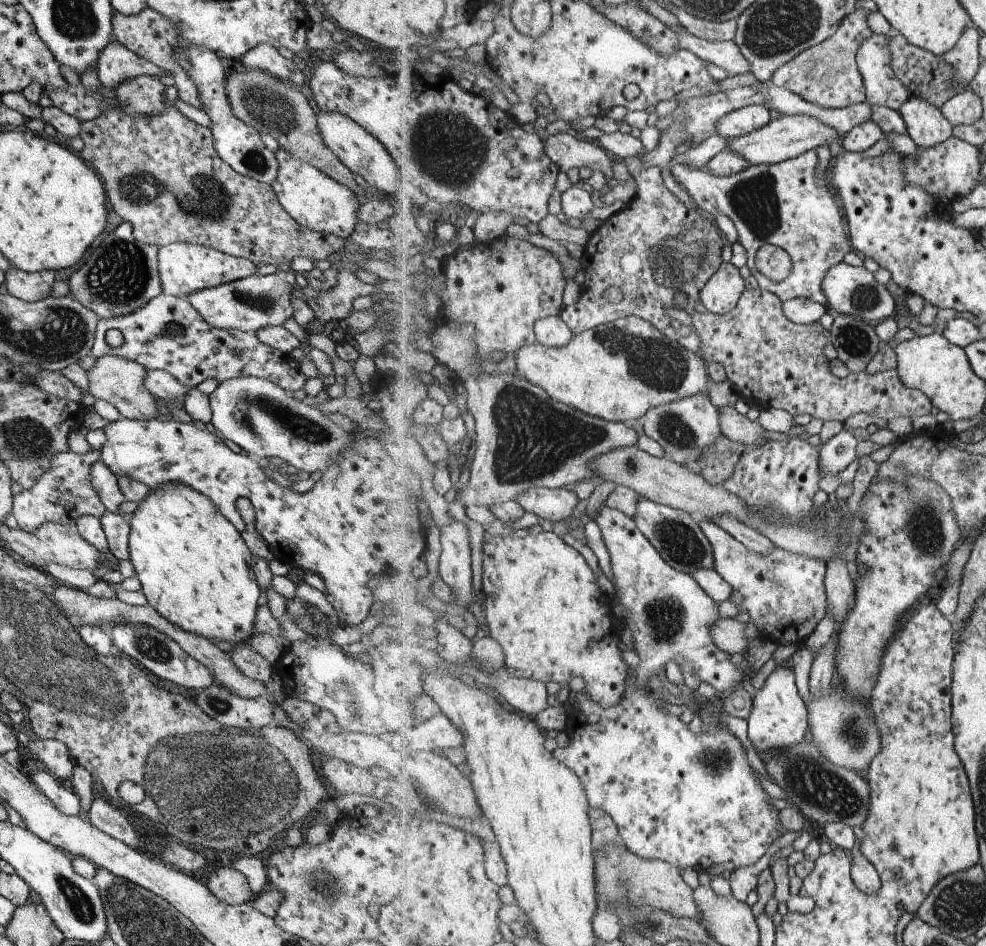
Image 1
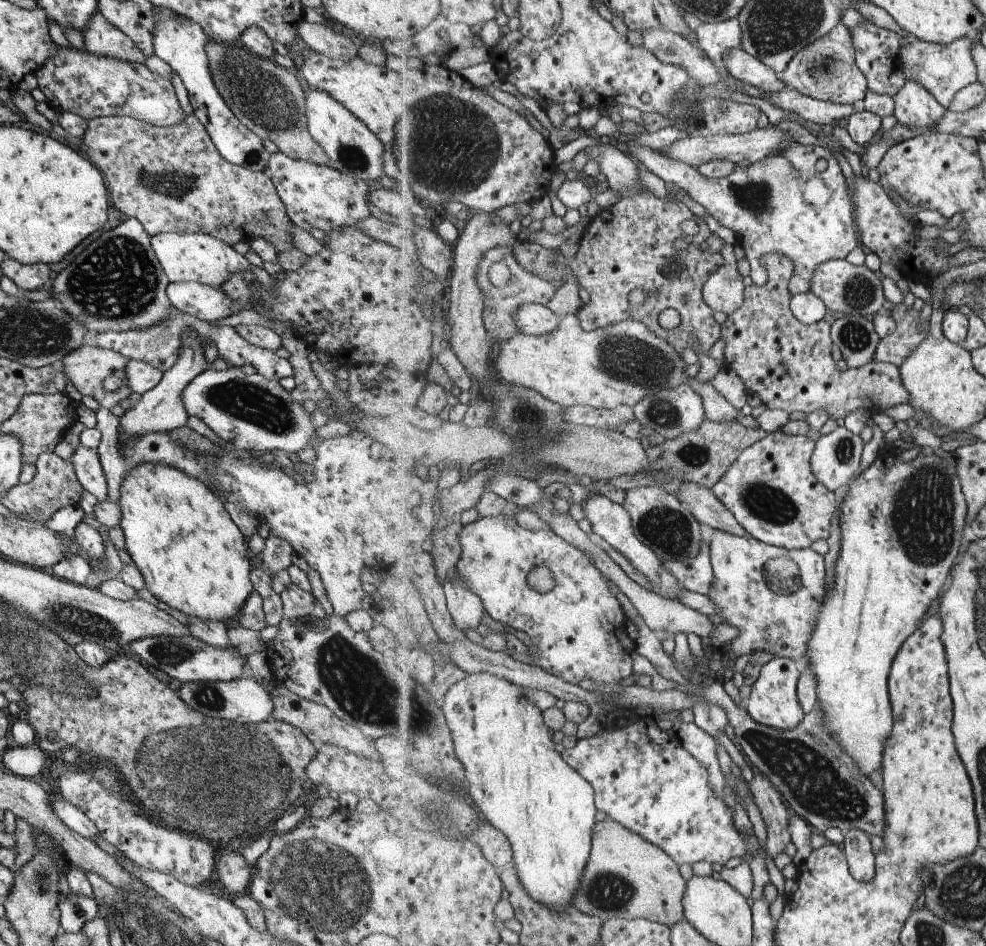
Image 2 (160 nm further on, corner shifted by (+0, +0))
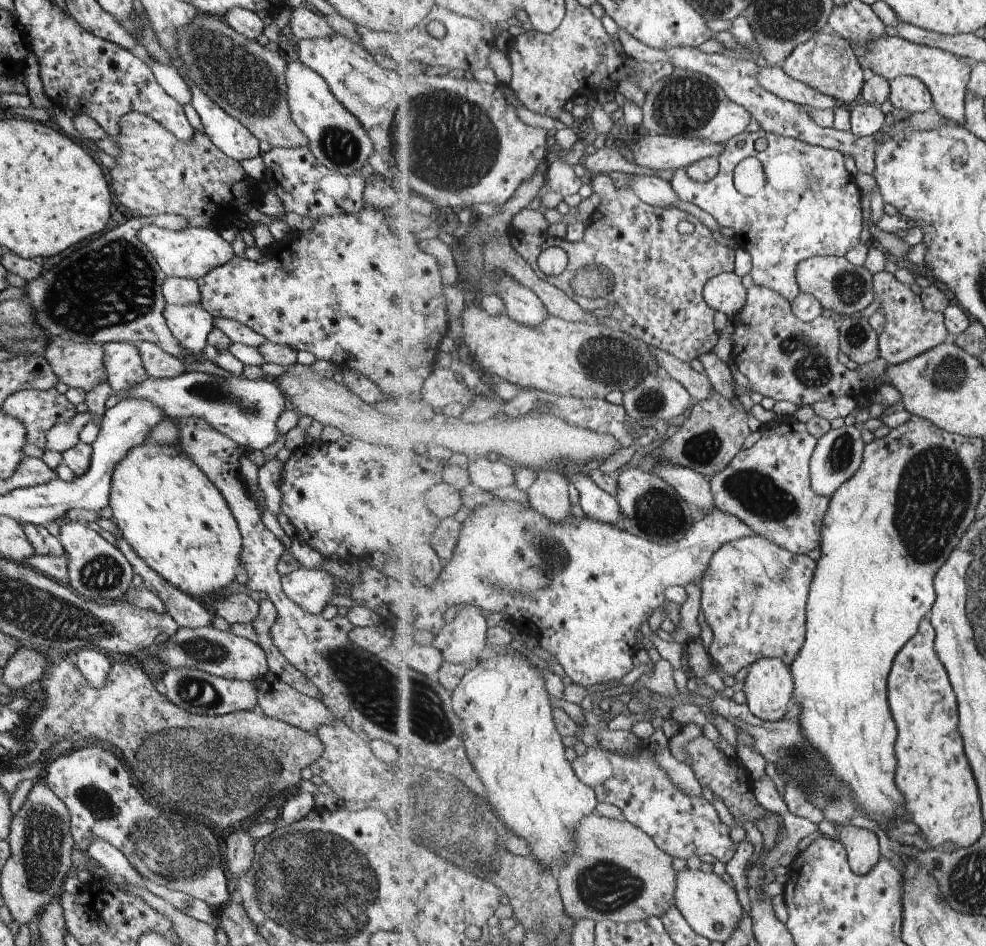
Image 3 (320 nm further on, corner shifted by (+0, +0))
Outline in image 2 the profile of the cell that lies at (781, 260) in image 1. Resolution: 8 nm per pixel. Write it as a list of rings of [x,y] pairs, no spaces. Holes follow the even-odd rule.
[[[771,252],[763,258],[769,281],[766,286],[746,288],[746,302],[722,324],[725,339],[725,364],[735,371],[756,392],[768,409],[785,410],[811,415],[826,409],[833,419],[844,419],[851,412],[865,409],[883,412],[893,406],[911,404],[911,394],[902,381],[896,364],[873,360],[865,367],[839,370],[833,360],[832,324],[821,320],[808,325],[799,321],[791,310],[793,295],[790,282],[795,264],[789,256]]]

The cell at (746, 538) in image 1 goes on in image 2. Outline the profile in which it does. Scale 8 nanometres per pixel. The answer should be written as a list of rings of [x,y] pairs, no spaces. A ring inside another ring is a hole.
[[[683,481],[678,499],[694,512],[700,523],[709,525],[714,530],[741,537],[751,537],[737,518],[725,507],[725,504],[714,494],[711,487]]]

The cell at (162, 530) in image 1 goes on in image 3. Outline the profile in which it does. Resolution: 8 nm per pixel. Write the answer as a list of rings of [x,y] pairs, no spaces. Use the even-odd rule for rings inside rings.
[[[145,441],[139,446],[133,446],[127,450],[127,454],[121,458],[121,462],[115,466],[110,478],[110,494],[108,506],[113,513],[112,520],[117,526],[118,532],[127,545],[131,546],[131,550],[137,554],[137,558],[141,558],[145,562],[147,568],[151,568],[155,574],[159,574],[159,578],[163,578],[165,582],[169,582],[175,590],[186,592],[191,598],[217,598],[222,592],[228,590],[229,585],[234,580],[239,579],[239,554],[241,550],[241,538],[237,529],[237,524],[227,508],[227,504],[223,496],[217,492],[217,488],[205,477],[205,474],[199,470],[193,460],[189,458],[179,446],[161,446],[160,443]]]

